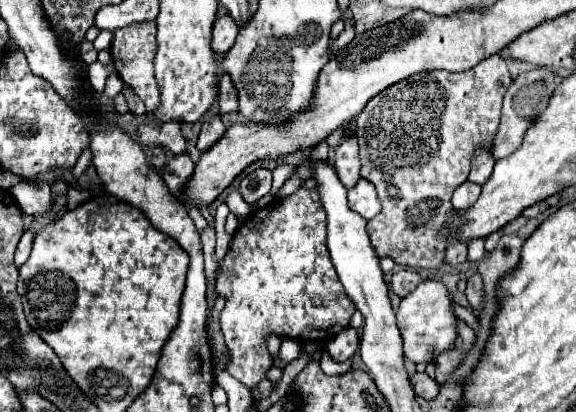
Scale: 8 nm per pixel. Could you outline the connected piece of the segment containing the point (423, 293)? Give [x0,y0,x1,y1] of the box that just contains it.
[396,281,456,363]

